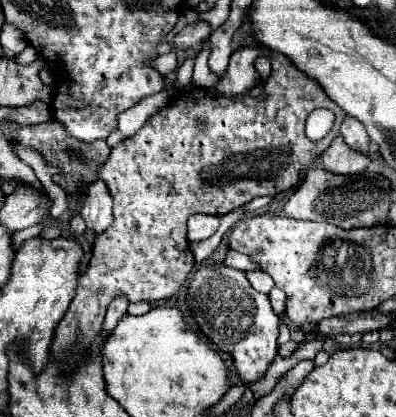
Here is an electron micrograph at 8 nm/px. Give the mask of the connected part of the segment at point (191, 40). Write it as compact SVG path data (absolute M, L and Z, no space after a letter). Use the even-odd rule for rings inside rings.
M194 22L190 28L186 26L184 30L180 30L176 36L174 36L174 50L186 50L186 48L192 48L204 40L210 38L210 28L208 28L208 22ZM182 46L182 48L180 48Z

